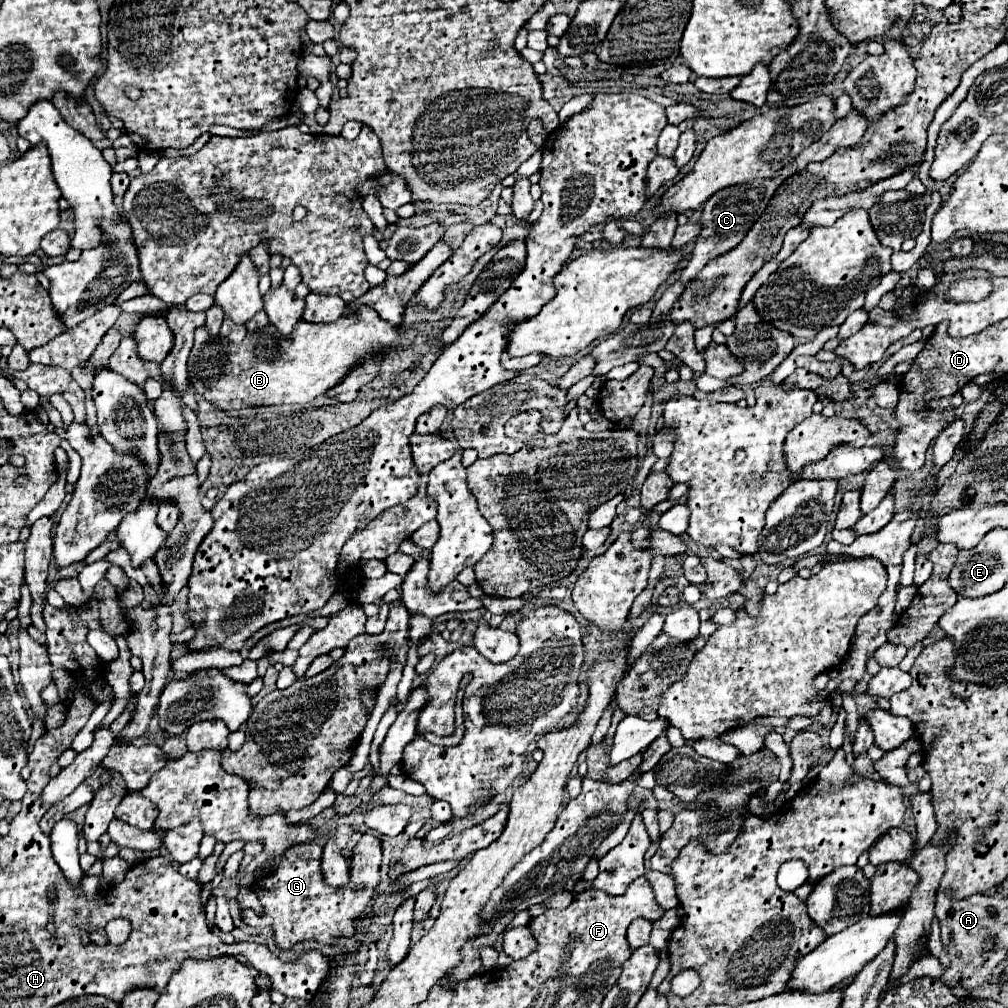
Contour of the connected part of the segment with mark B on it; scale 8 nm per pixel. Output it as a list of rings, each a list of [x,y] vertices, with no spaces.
[[[362,307],[356,315],[342,315],[328,325],[298,321],[290,335],[278,335],[268,323],[262,331],[248,333],[240,345],[234,345],[220,335],[214,337],[206,327],[200,327],[196,329],[194,347],[190,351],[188,373],[196,393],[208,399],[216,409],[230,417],[254,417],[256,411],[248,409],[308,403],[322,395],[322,391],[334,387],[364,355],[406,347],[414,337],[414,329],[396,329],[382,321],[370,307]]]

